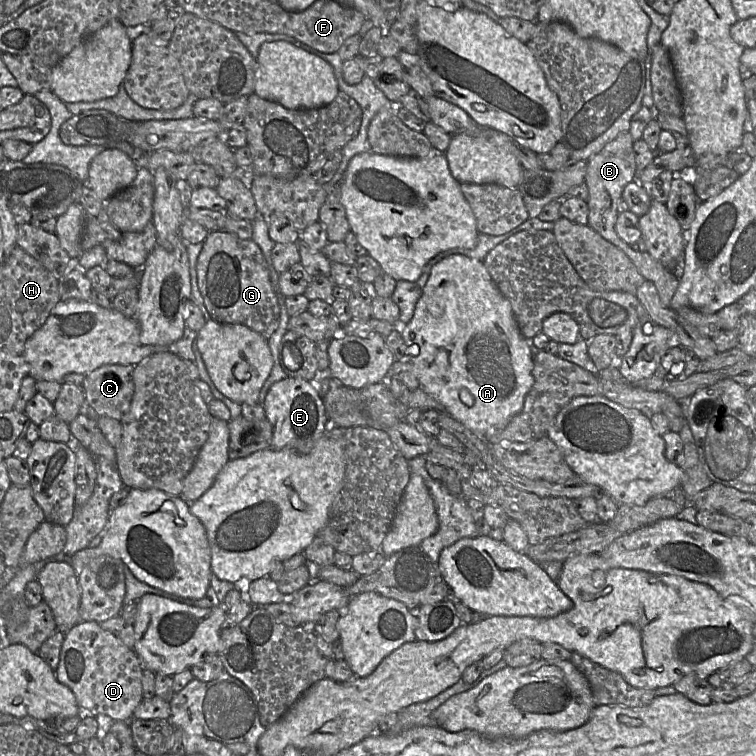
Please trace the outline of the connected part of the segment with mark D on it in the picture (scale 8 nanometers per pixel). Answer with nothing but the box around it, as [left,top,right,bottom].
[55,621,144,721]

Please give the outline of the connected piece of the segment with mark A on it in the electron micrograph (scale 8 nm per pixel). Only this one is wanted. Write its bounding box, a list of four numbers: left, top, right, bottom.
[401,254,534,438]

